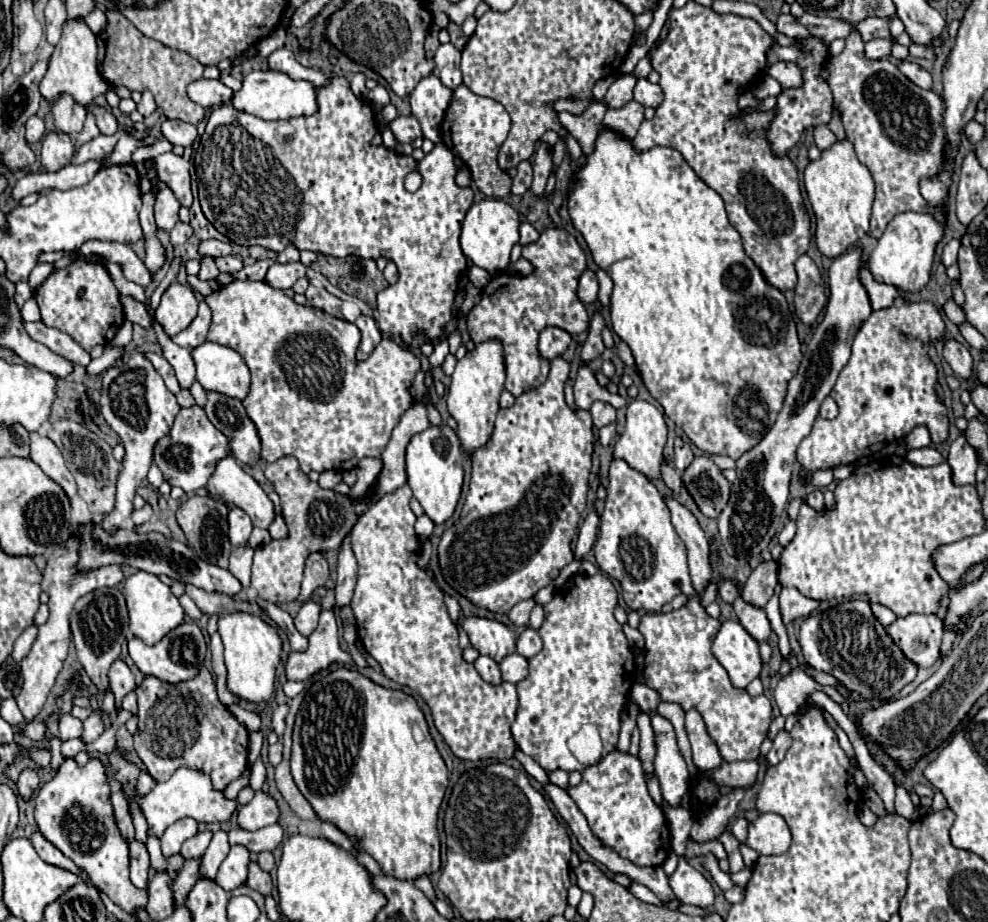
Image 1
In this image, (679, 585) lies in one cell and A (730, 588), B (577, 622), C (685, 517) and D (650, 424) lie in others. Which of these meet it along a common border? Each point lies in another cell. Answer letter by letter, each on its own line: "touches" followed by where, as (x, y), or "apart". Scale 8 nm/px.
A: apart
B: touches (606, 574)
C: touches (683, 542)
D: touches (633, 469)

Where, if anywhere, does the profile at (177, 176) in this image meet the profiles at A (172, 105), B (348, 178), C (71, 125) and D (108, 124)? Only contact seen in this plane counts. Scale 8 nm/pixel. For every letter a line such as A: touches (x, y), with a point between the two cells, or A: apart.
A: apart
B: touches (191, 170)
C: apart
D: apart

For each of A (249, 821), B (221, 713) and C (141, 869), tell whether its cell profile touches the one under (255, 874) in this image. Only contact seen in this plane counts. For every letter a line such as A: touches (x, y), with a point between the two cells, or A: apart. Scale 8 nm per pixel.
A: apart
B: apart
C: apart

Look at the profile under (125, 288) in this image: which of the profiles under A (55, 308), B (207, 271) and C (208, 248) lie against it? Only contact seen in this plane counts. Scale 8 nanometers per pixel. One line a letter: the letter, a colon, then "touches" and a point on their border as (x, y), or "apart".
A: touches (112, 280)
B: apart
C: apart

